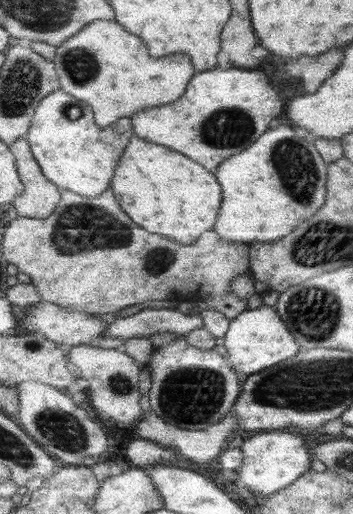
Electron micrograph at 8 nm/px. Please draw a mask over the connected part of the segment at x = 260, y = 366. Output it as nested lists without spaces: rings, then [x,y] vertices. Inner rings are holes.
[[[262,304],[256,309],[247,309],[230,322],[229,330],[224,336],[224,346],[231,365],[244,378],[279,365],[300,351],[297,339],[277,312],[273,306]]]

